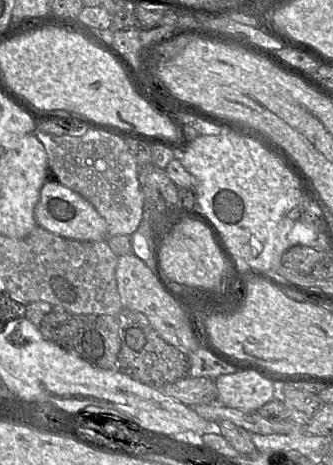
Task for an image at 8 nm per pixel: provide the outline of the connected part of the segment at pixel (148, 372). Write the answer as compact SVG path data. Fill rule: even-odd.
M122 321L120 323L120 339L117 370L131 378L147 385L163 388L169 383L190 375L188 353L167 343L152 327Z

